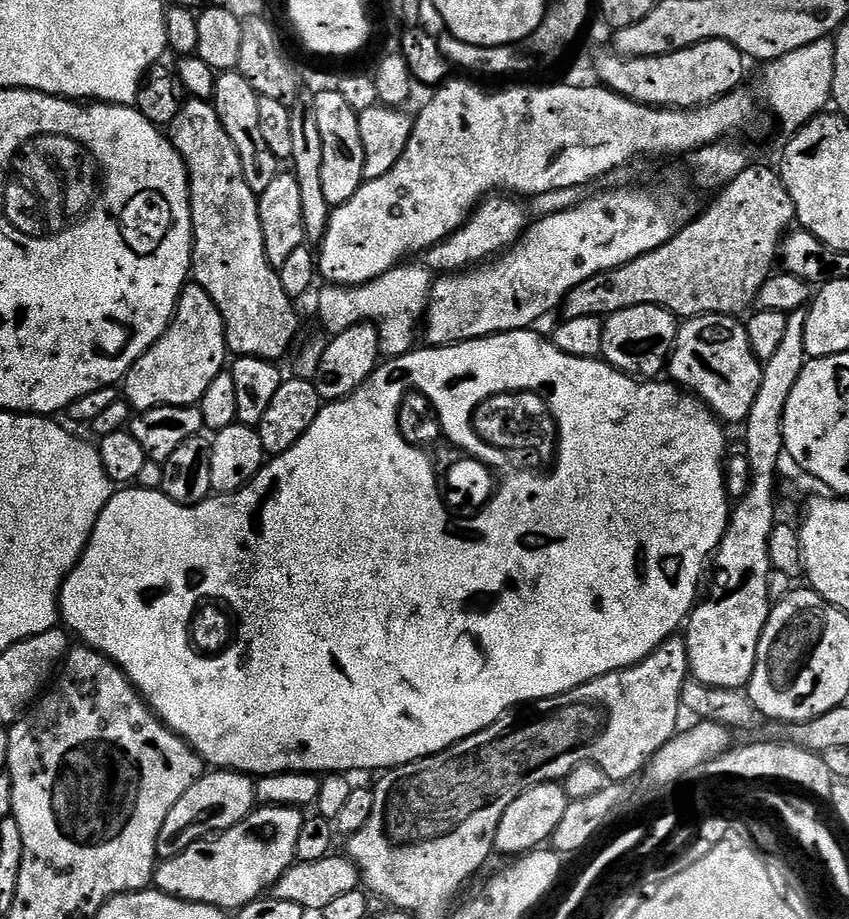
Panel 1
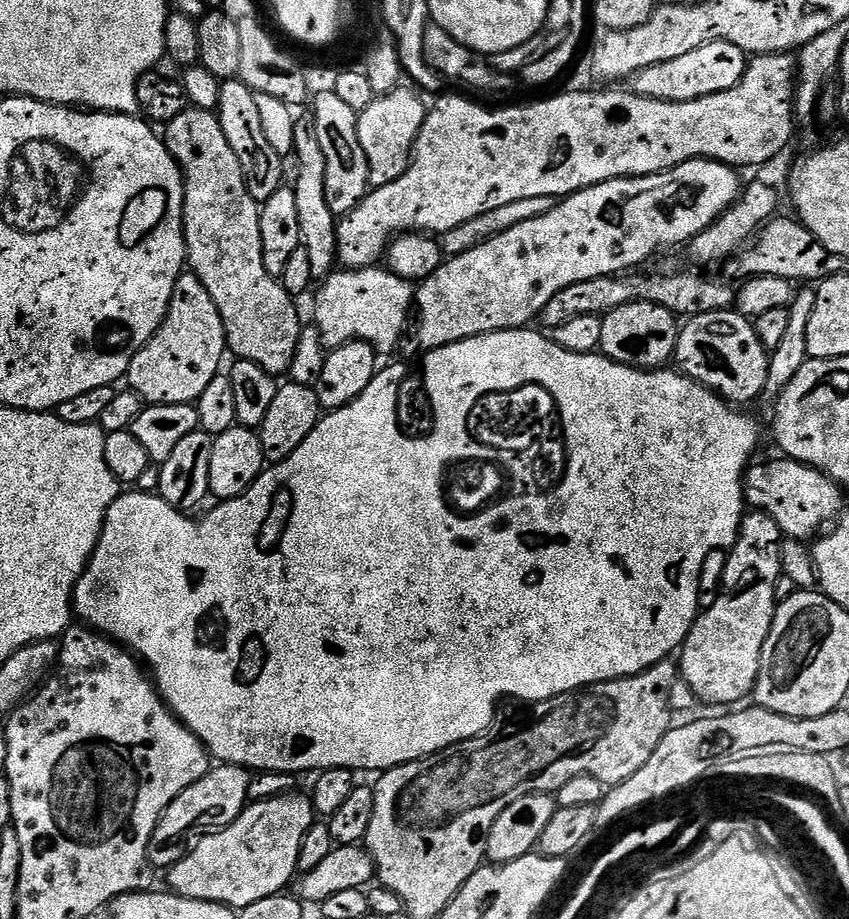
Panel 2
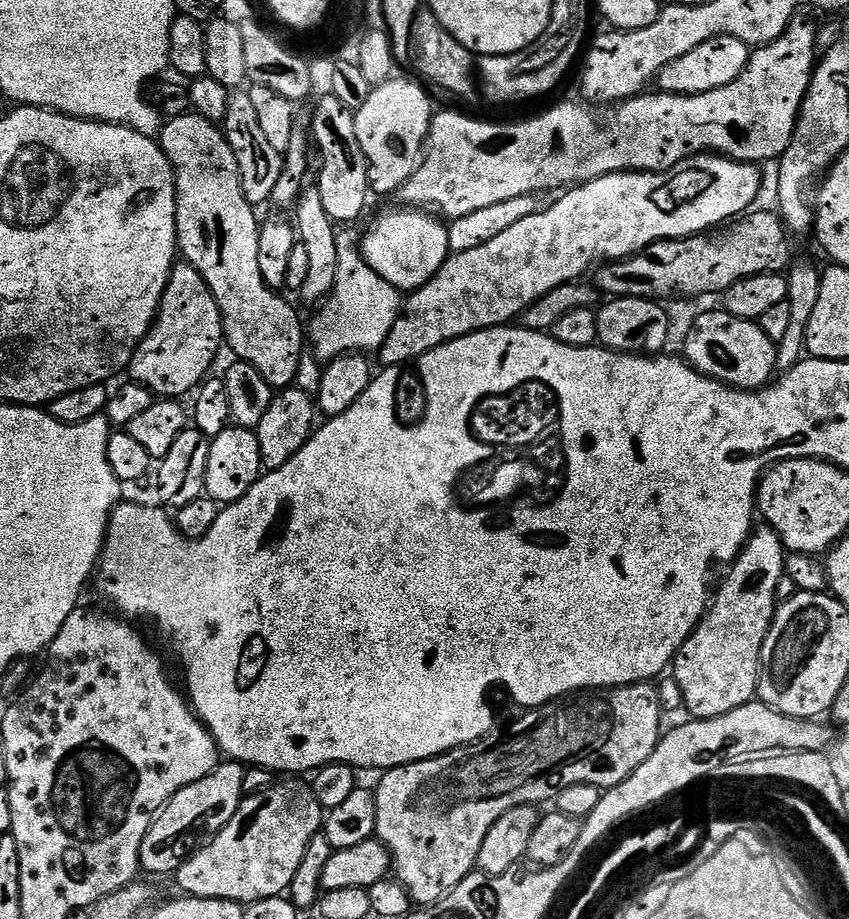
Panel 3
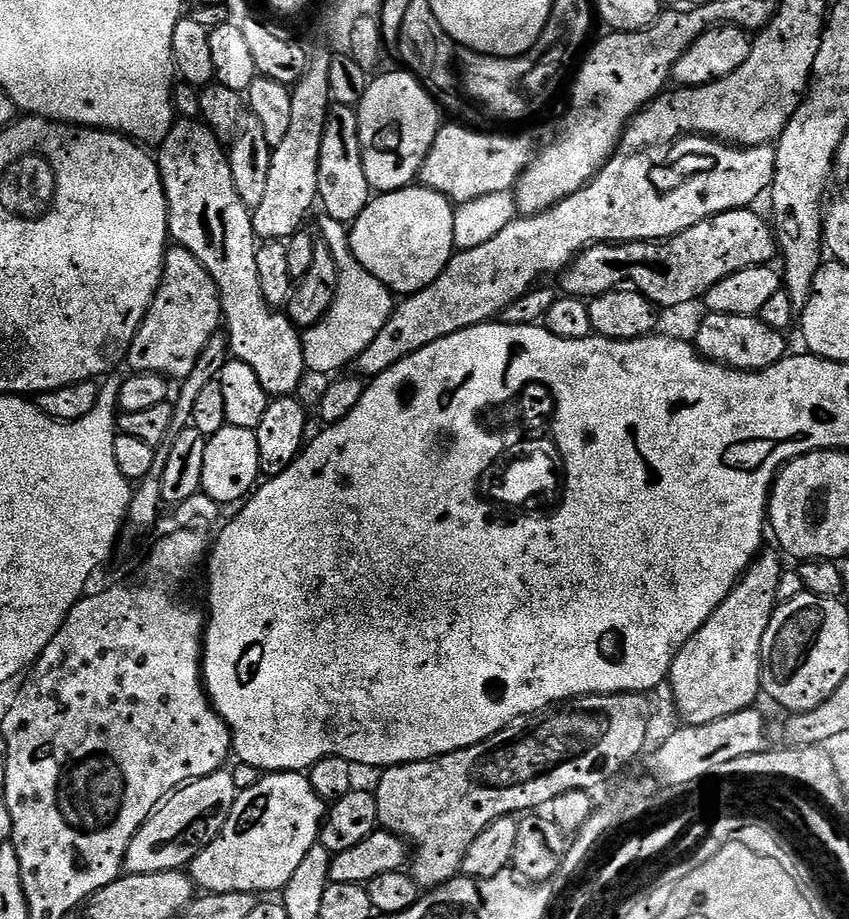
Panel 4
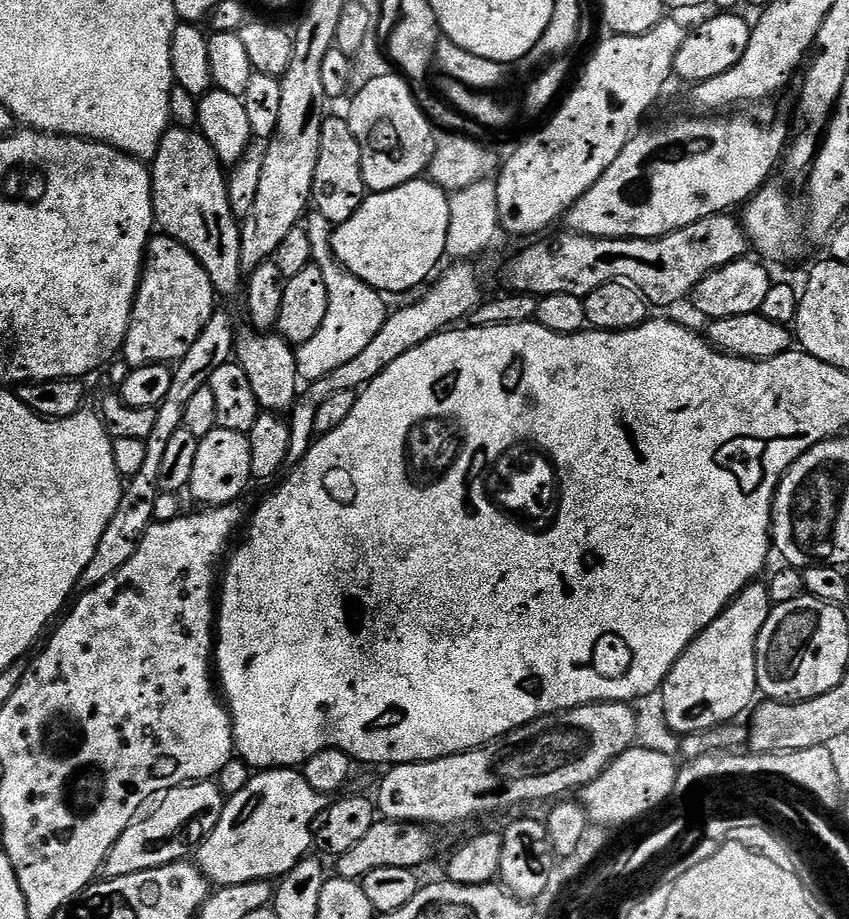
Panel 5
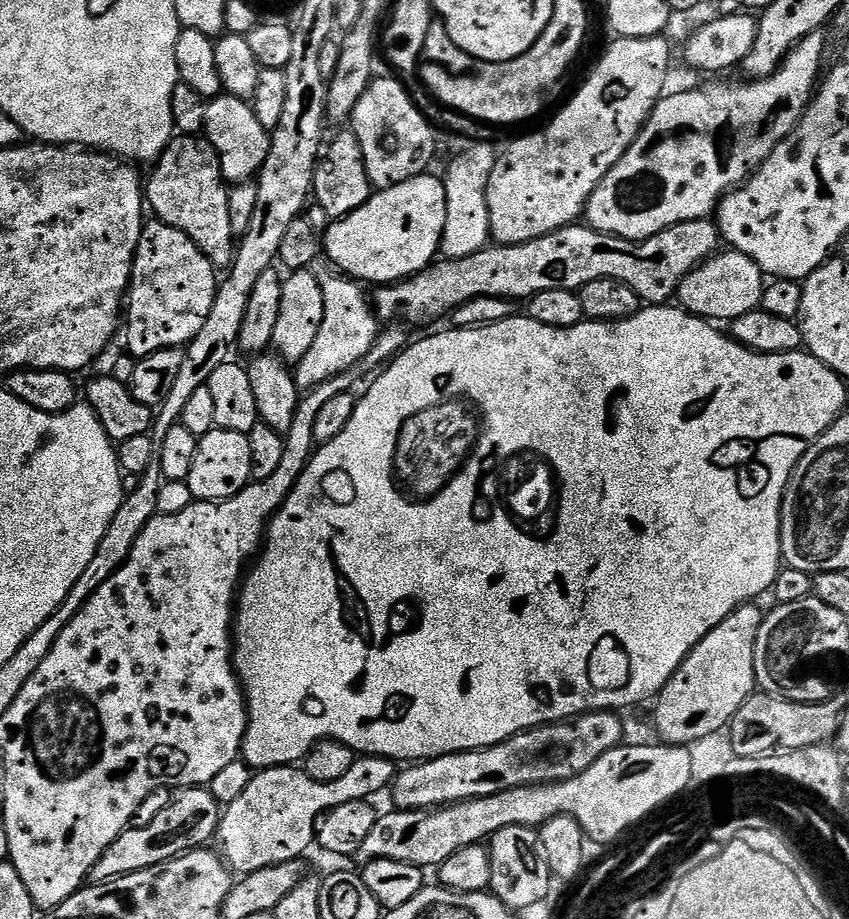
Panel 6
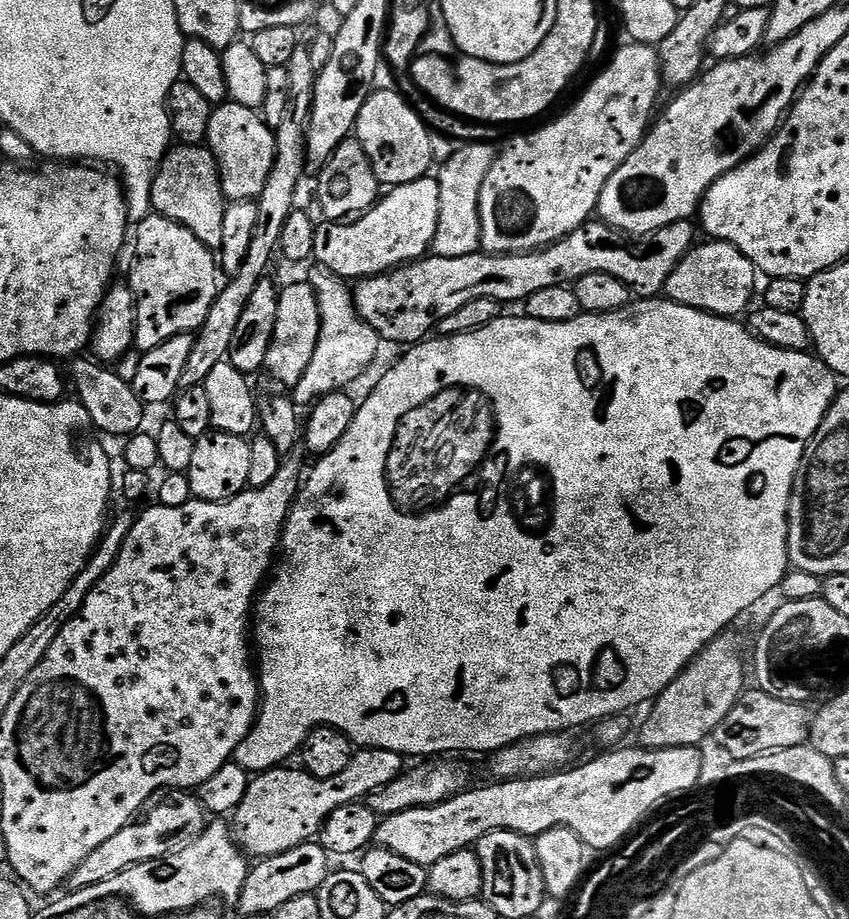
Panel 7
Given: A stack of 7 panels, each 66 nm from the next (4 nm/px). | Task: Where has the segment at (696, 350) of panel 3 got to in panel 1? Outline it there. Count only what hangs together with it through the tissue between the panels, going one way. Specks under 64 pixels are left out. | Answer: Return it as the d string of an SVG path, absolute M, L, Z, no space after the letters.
M694 316L680 324L680 332L676 335L676 348L672 351L670 361L671 379L679 387L700 397L725 425L743 425L754 406L754 398L758 398L758 390L762 386L764 373L762 362L754 354L750 346L750 334L747 327L734 316Z

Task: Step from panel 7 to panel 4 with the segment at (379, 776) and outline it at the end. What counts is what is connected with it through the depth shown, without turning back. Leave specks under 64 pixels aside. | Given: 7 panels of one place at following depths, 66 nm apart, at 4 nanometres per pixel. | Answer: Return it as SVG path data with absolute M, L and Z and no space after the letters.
M270 772L261 775L260 780L254 786L250 786L250 790L239 793L234 802L234 810L230 810L230 818L226 822L226 826L221 830L220 836L214 838L214 842L210 842L210 846L206 846L197 856L195 856L190 865L190 875L193 885L197 889L203 890L205 893L213 892L250 892L253 894L276 894L286 886L286 882L290 882L294 870L298 870L302 858L306 858L306 854L320 839L320 826L326 811L326 801L319 796L314 790L314 786L308 781L304 772Z

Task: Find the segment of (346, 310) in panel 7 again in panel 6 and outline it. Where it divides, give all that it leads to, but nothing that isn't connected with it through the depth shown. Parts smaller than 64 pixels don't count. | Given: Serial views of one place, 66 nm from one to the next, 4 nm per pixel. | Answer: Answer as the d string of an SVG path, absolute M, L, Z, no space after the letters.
M321 258L314 265L314 273L322 288L325 302L325 317L321 330L306 356L294 364L296 386L301 393L309 392L314 386L326 382L354 365L374 346L378 335L378 317L373 305L364 297L364 292L355 279L339 271L335 264Z

